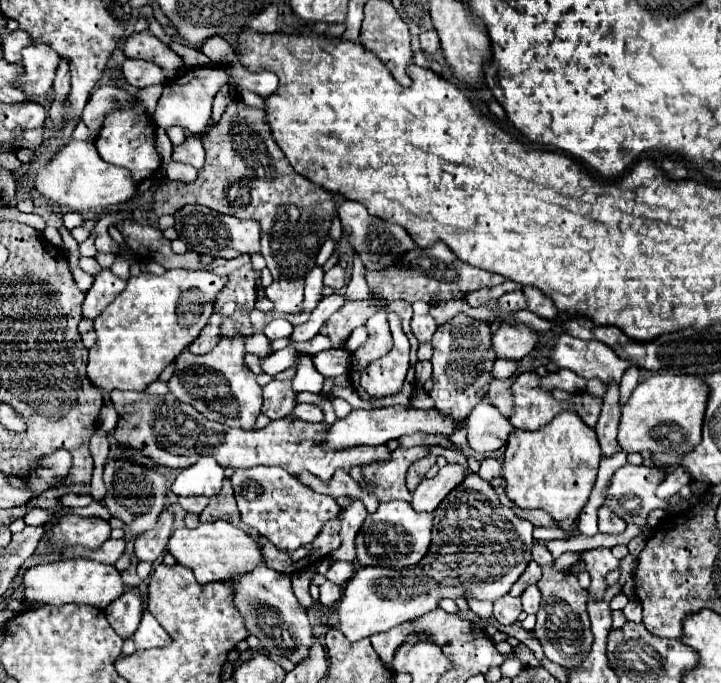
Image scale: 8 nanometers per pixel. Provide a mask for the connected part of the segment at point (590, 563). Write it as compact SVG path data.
M595 548L595 550L587 550L583 554L583 562L587 566L587 572L599 572L601 576L605 576L607 572L619 568L619 560L611 554L609 548Z

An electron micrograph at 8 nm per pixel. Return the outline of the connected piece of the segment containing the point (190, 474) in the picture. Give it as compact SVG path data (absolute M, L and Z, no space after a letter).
M201 456L193 466L181 468L171 490L175 496L213 496L221 492L223 468L209 456Z

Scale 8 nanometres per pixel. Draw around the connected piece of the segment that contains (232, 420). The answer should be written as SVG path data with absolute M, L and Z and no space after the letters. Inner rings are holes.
M243 338L219 340L219 344L209 354L203 354L203 356L191 354L189 350L183 350L175 358L175 372L169 378L167 386L169 386L169 392L179 402L191 404L201 414L205 414L205 418L221 422L221 424L227 424L227 426L233 426L233 428L247 428L247 430L255 428L255 420L257 420L257 416L261 412L261 404L263 404L261 386L257 384L257 376L245 366L245 342L243 342Z

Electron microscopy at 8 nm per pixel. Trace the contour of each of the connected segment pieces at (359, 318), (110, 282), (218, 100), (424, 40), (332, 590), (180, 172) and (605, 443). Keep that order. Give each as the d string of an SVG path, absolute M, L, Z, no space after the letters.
M345 302L345 304L329 318L329 322L325 322L325 324L321 326L321 334L329 336L335 348L343 348L345 342L347 342L347 338L349 338L349 334L351 334L357 326L363 326L363 324L371 318L371 310L377 310L377 306L373 306L373 302L371 302L371 304L347 304L347 302Z
M101 270L89 288L85 302L83 302L83 318L85 320L95 320L103 308L125 288L125 280L117 280L111 270Z
M225 85L216 94L212 105L212 126L221 119L225 108L236 98L230 94L230 86Z
M433 28L427 30L427 32L423 32L419 36L419 42L421 42L421 50L427 52L427 54L435 54L441 48L439 46L439 36L437 36L437 32Z
M325 582L323 586L321 586L321 604L325 606L325 608L331 608L331 606L335 606L339 600L341 600L341 596L343 596L343 588L341 586L337 586L337 584L333 584L333 582Z
M169 162L165 176L169 180L179 180L179 182L195 182L197 180L197 170L193 170L193 166L185 166L185 164L177 164L177 162Z
M607 382L607 392L603 398L603 408L599 422L595 426L603 456L611 456L617 450L617 426L621 418L621 402L619 402L619 384Z

